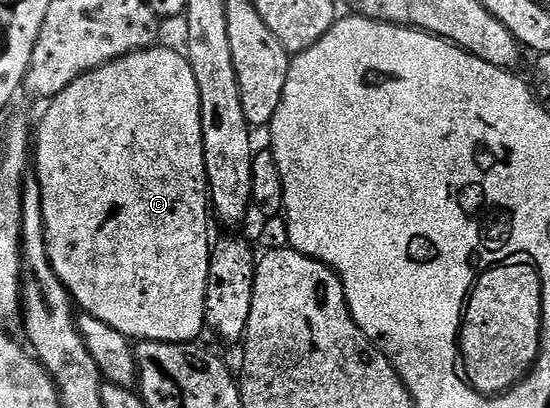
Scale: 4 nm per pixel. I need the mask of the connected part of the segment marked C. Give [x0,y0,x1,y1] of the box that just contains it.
[34,49,212,343]

